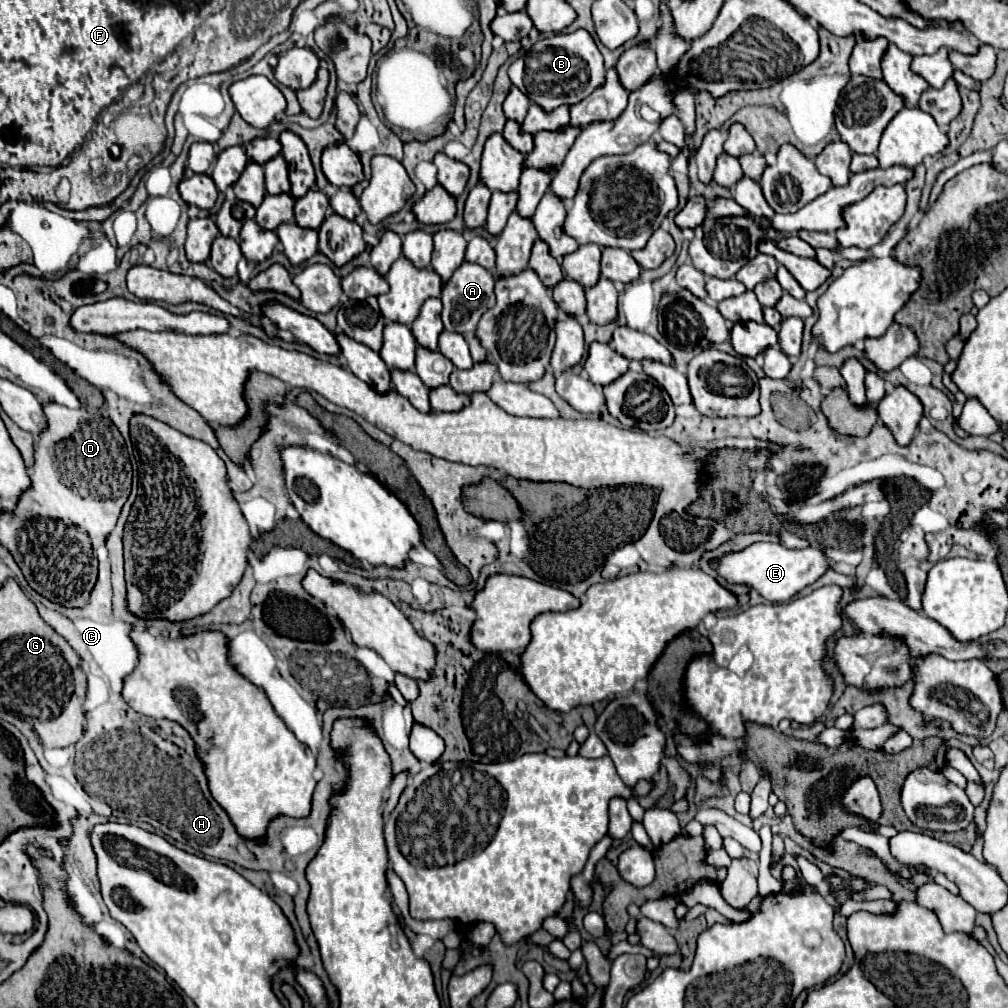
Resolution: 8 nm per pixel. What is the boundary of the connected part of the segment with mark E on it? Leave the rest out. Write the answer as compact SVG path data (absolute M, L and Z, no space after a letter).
M755 542L743 550L729 552L721 558L713 558L709 560L709 564L729 584L745 584L757 590L769 602L787 602L799 590L803 590L805 586L813 584L819 576L823 576L831 560L825 556L821 548L815 546L807 546L801 550L787 550L781 544Z

